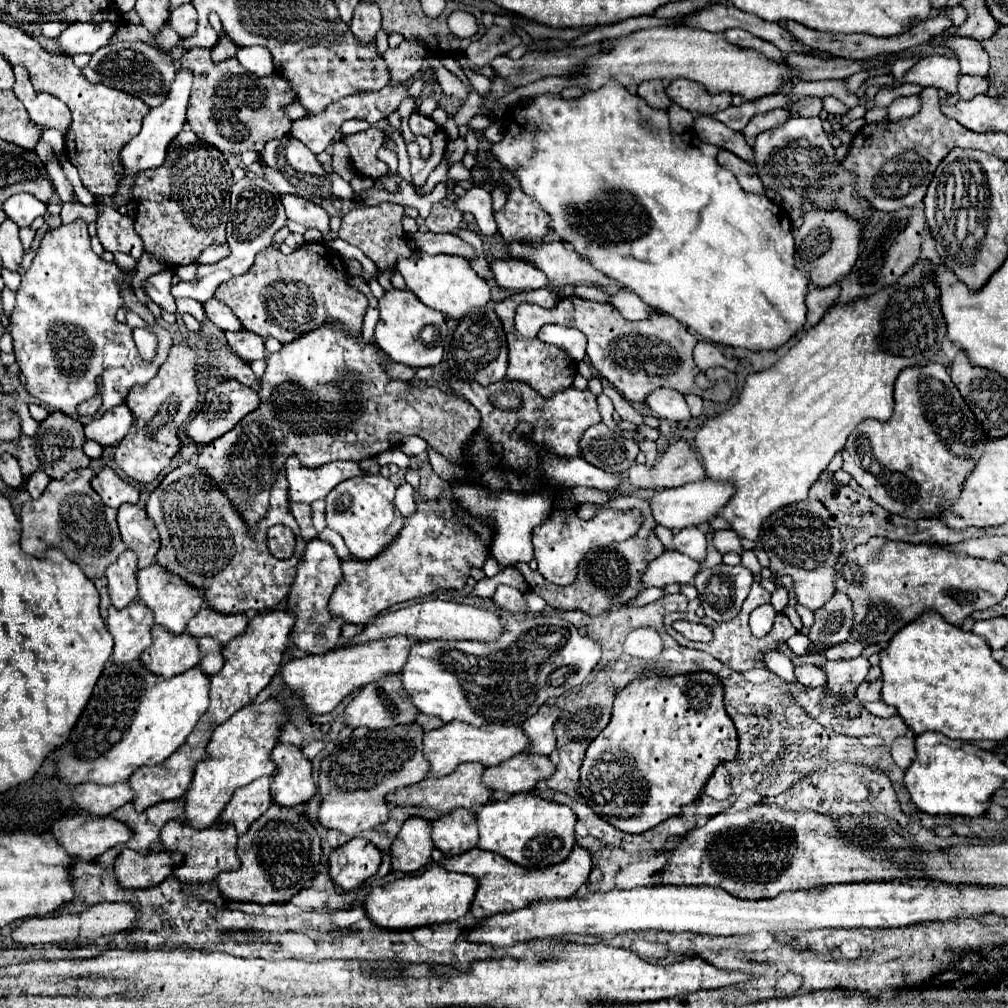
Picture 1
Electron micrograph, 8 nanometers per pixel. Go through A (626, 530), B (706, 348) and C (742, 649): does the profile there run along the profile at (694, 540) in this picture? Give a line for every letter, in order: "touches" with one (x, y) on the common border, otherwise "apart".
A: apart
B: apart
C: apart

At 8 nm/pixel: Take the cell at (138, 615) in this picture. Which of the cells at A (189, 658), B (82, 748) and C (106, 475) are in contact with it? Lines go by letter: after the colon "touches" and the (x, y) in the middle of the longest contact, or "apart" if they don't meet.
A: touches (151, 641)
B: touches (124, 663)
C: apart

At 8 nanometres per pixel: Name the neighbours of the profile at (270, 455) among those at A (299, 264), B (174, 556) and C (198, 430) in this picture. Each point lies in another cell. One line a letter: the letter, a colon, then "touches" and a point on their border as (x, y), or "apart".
A: touches (320, 327)
B: touches (230, 500)
C: touches (238, 422)

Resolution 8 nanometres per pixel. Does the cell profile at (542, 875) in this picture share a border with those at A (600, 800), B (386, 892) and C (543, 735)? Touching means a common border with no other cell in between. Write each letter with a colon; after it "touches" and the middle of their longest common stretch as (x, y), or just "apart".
A: apart
B: touches (465, 874)
C: apart

